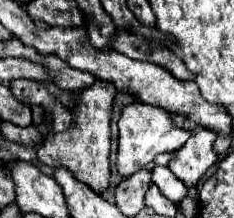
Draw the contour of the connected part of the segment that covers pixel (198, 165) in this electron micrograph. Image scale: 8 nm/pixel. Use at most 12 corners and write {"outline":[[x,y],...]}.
{"outline":[[171,113],[193,137],[175,151],[169,169],[197,185],[217,161],[215,133]]}

